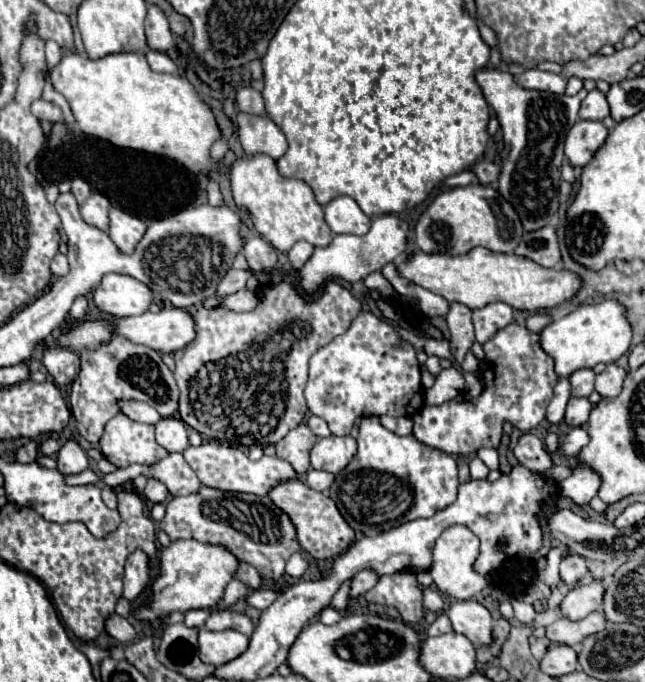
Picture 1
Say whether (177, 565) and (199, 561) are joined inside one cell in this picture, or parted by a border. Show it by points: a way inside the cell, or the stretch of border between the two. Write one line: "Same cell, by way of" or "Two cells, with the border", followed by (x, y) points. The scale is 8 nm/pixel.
Same cell, by way of (188, 562)

